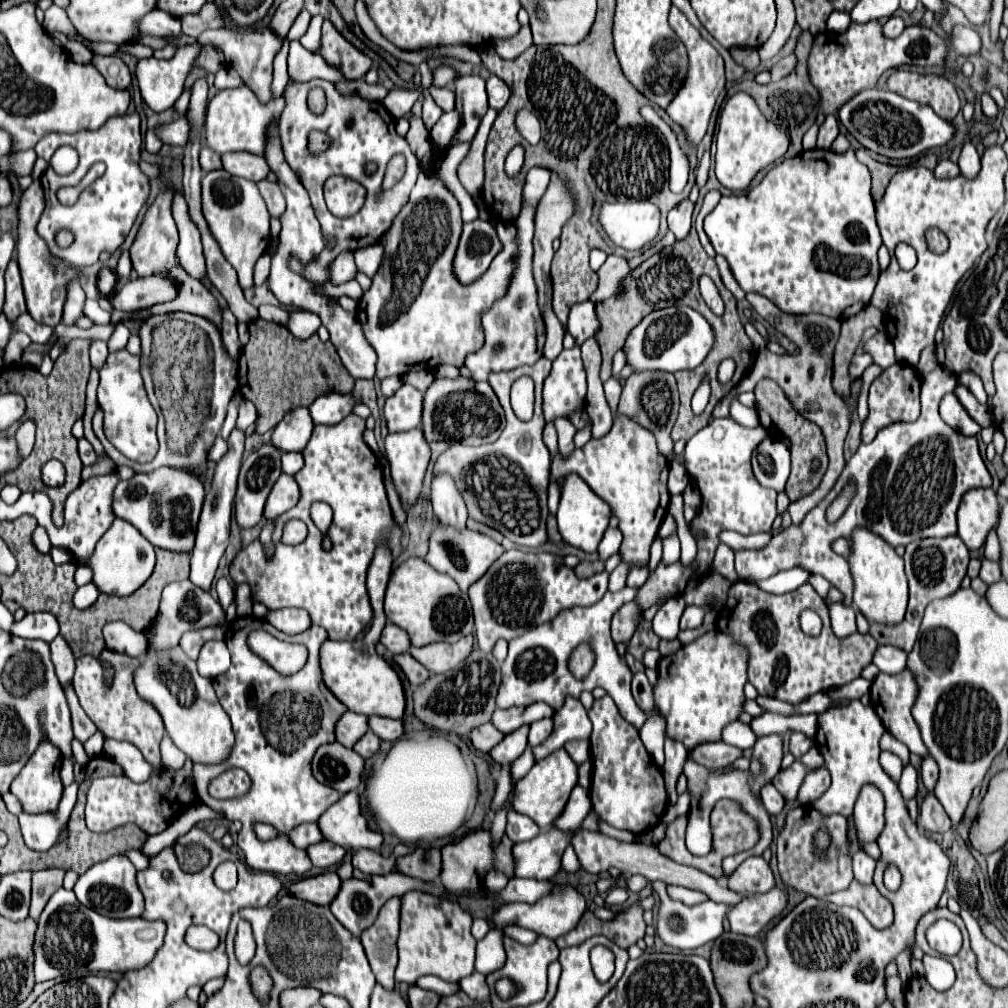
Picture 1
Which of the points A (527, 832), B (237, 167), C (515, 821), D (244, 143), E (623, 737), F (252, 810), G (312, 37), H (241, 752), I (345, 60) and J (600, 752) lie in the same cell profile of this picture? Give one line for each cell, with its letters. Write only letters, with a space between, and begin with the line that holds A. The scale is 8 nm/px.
A C
B
D
E J
F H
G
I

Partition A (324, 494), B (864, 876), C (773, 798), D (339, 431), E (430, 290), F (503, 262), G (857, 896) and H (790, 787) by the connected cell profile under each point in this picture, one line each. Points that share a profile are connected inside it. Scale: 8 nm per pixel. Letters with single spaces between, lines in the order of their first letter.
A D
B
C
E F
G
H

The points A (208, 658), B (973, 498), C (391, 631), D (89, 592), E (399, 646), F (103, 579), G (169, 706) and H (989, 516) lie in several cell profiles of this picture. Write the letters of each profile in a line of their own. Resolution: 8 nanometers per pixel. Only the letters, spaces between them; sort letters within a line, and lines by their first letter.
A
B H
C E
D
F
G

